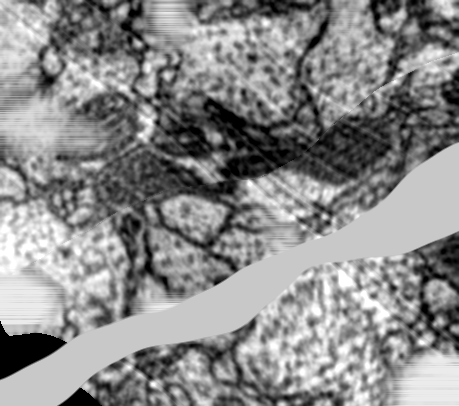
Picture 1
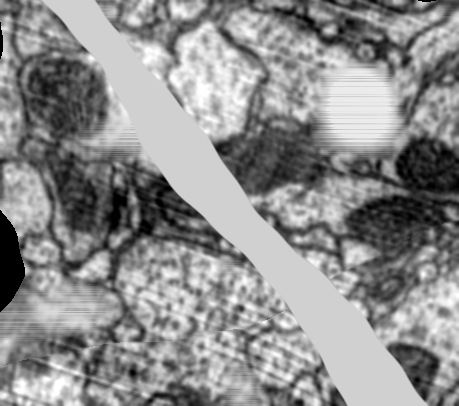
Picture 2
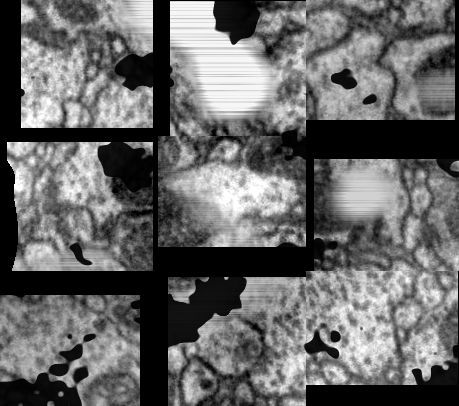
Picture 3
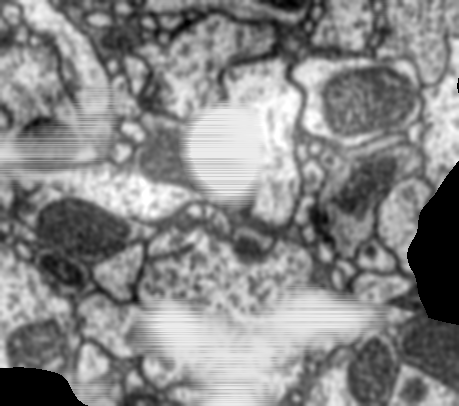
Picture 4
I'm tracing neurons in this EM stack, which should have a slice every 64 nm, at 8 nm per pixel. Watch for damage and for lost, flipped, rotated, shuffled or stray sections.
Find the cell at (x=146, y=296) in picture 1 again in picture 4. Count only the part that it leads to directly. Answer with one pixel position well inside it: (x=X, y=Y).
(x=93, y=363)

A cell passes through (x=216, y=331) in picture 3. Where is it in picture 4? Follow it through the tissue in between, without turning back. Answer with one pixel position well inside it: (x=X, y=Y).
(x=122, y=328)

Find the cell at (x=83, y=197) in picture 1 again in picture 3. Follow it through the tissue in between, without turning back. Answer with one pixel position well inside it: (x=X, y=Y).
(x=109, y=263)

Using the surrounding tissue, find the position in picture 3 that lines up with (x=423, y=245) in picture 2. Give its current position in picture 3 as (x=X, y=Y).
(x=121, y=257)

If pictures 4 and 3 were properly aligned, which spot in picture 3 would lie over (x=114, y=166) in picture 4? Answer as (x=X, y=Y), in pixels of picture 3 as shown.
(x=220, y=164)

